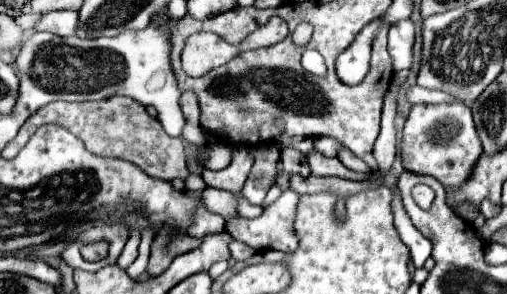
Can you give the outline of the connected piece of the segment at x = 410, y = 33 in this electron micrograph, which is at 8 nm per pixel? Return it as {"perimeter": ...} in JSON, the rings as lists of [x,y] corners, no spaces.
{"perimeter":[[[412,20],[396,22],[388,32],[388,52],[394,62],[394,72],[412,66],[414,58],[412,48],[414,48],[414,22]]]}

